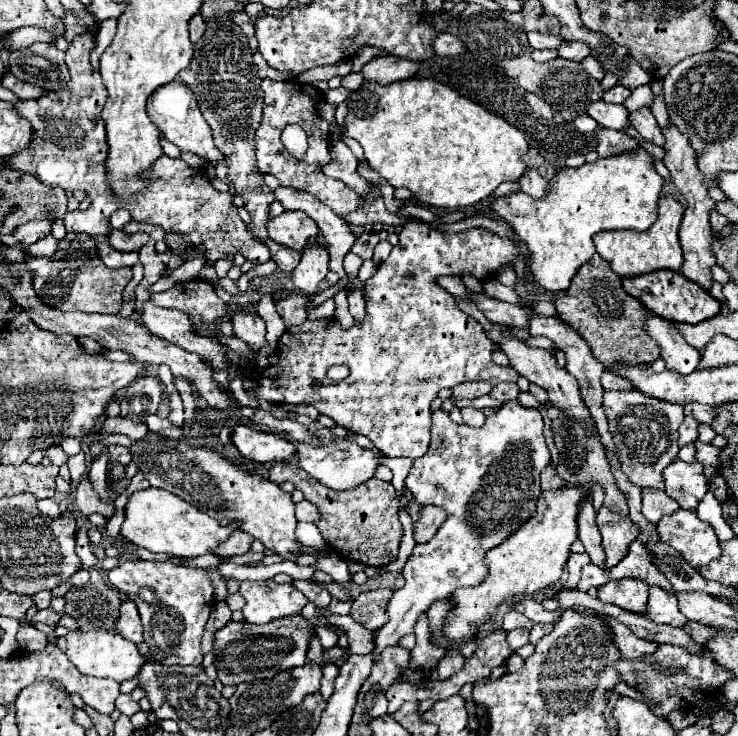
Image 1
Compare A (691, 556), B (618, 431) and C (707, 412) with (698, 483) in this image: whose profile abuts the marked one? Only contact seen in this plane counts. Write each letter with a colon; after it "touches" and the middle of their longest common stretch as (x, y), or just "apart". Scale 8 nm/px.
A: touches (685, 509)
B: touches (664, 469)
C: apart

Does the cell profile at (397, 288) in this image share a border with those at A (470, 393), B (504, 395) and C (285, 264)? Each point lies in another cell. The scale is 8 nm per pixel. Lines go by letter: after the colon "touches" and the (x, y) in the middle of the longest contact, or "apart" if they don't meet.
A: touches (473, 380)
B: touches (504, 381)
C: apart

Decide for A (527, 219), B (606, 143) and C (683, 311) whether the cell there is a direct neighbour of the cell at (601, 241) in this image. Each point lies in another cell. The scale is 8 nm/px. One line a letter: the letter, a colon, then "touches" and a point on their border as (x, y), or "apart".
A: touches (626, 229)
B: apart
C: touches (651, 271)

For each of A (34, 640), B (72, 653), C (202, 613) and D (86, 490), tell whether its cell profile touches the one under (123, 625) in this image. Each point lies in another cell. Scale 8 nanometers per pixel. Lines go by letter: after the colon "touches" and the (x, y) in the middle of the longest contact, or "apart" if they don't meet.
A: apart
B: touches (125, 637)
C: touches (138, 615)
D: apart

